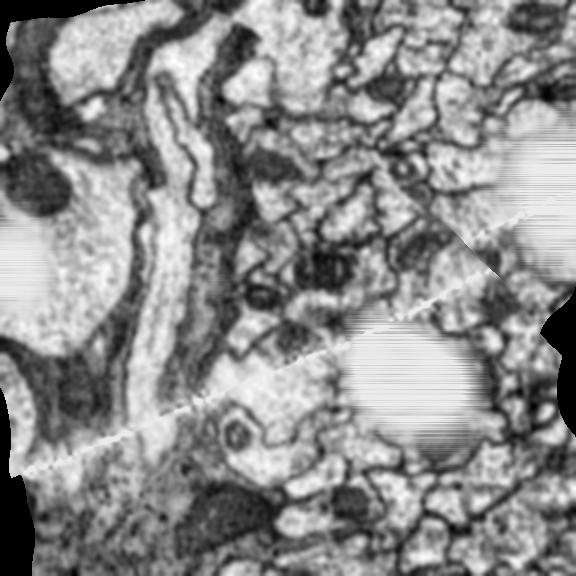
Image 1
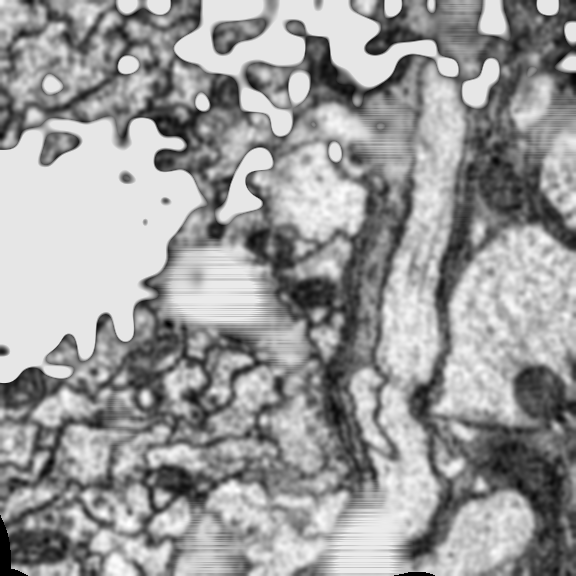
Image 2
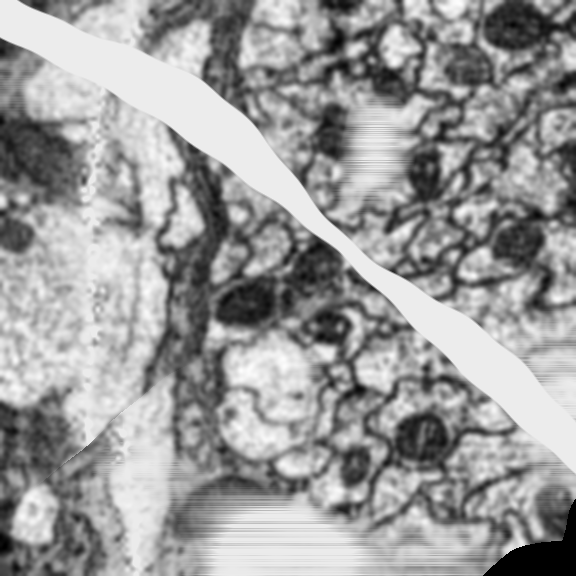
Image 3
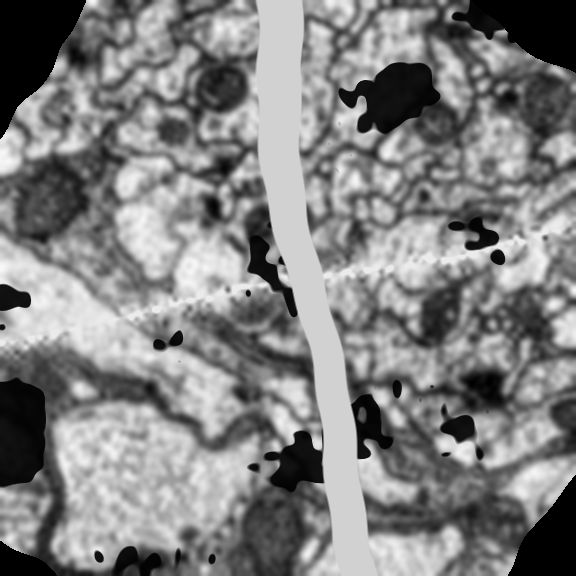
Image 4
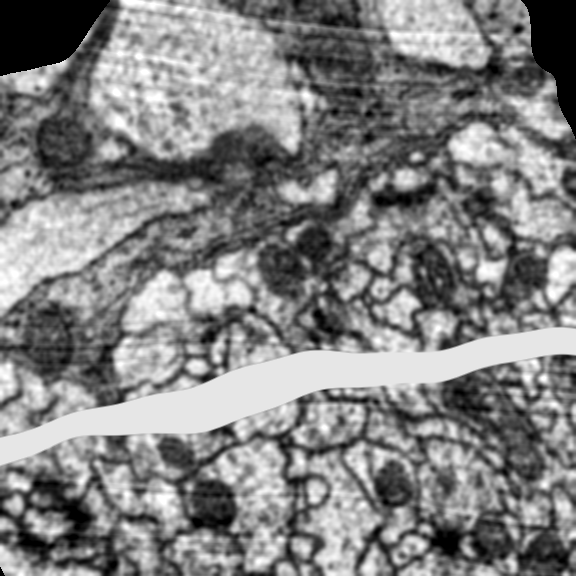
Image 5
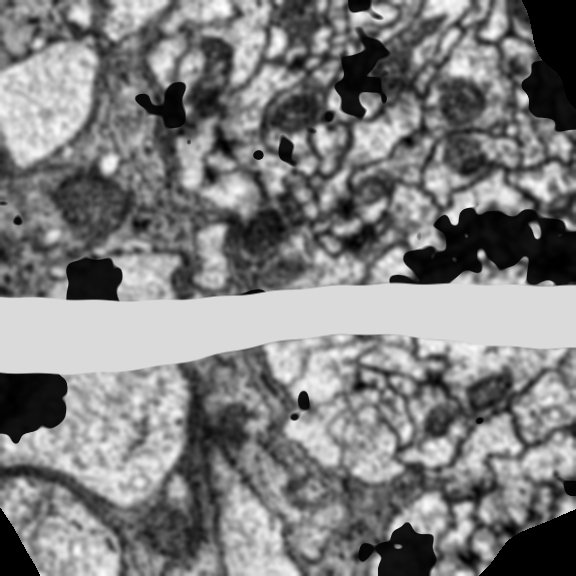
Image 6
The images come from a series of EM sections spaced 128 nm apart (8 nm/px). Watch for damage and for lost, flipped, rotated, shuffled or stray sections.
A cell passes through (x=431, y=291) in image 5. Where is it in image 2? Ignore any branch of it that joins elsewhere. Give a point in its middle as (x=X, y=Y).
(x=256, y=387)

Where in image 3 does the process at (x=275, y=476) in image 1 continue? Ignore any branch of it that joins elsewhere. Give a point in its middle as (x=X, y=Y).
(x=243, y=430)

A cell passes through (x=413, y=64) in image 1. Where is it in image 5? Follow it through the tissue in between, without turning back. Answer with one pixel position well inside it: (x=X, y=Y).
(x=569, y=370)

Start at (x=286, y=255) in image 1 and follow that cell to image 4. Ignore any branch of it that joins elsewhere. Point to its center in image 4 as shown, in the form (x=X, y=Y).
(x=350, y=299)

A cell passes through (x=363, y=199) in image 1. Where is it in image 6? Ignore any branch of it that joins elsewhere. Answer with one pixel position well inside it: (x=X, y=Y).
(x=331, y=144)

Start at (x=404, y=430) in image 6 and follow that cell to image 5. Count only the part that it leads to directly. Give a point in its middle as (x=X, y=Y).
(x=199, y=368)

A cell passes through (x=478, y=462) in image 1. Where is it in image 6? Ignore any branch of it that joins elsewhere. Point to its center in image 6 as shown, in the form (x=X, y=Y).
(x=552, y=403)

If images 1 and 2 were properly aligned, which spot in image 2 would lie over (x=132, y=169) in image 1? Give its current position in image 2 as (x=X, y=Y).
(x=450, y=422)

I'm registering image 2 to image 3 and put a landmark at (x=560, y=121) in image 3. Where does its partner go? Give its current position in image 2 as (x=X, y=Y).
(x=9, y=448)

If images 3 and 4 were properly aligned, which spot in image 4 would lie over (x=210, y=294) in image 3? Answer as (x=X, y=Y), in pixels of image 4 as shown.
(x=249, y=339)

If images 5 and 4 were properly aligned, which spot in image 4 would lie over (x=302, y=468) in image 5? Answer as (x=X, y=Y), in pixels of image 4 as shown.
(x=347, y=124)

